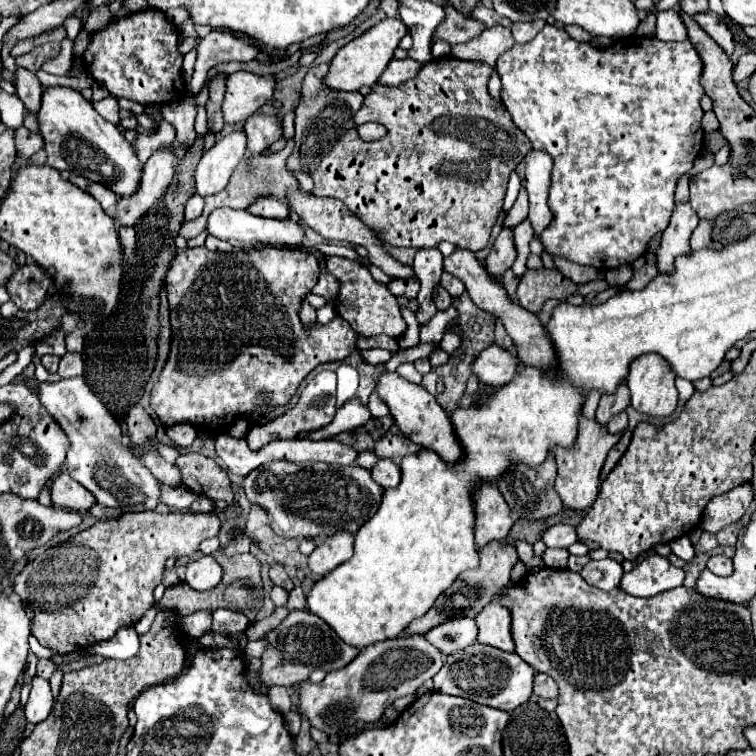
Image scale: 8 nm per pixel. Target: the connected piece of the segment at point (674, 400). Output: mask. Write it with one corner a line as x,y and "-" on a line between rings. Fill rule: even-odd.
644,354
640,358
636,358
630,364
630,372
628,372
628,388
632,394
632,406
642,412
642,414
650,414
650,416
670,416
678,404
678,390
674,386
676,376
672,376
672,368
668,368
668,364
664,364
664,360
660,360
660,356
656,354

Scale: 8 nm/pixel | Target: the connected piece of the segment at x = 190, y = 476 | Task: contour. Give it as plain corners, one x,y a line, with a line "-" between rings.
186,452
178,456
176,466
188,490
212,500
224,500
230,506
234,504
234,492
228,480
228,472
222,470
212,458
206,458
200,452

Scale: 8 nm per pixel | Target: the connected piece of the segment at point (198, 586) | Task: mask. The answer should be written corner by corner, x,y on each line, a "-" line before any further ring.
202,556
186,566
186,584
198,592
212,590
222,578
222,568
214,556

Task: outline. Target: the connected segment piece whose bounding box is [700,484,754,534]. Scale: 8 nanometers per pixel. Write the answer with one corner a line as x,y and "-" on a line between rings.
752,484
736,486
730,492
722,494
720,498
714,498
712,502
708,502
708,508
702,516
702,524
700,524
702,530
710,534
718,534
722,528
730,526
732,522
738,522
748,510
752,500
754,500

